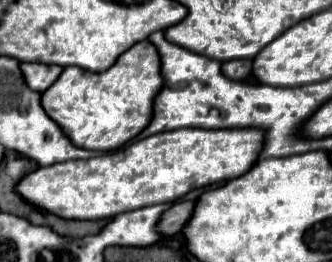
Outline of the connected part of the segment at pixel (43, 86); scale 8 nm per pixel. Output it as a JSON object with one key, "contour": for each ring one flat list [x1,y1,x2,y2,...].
{"contour":[[20,63,20,69,24,73,28,87,38,91,38,93,44,93,62,73,62,67,44,65,44,63]]}

